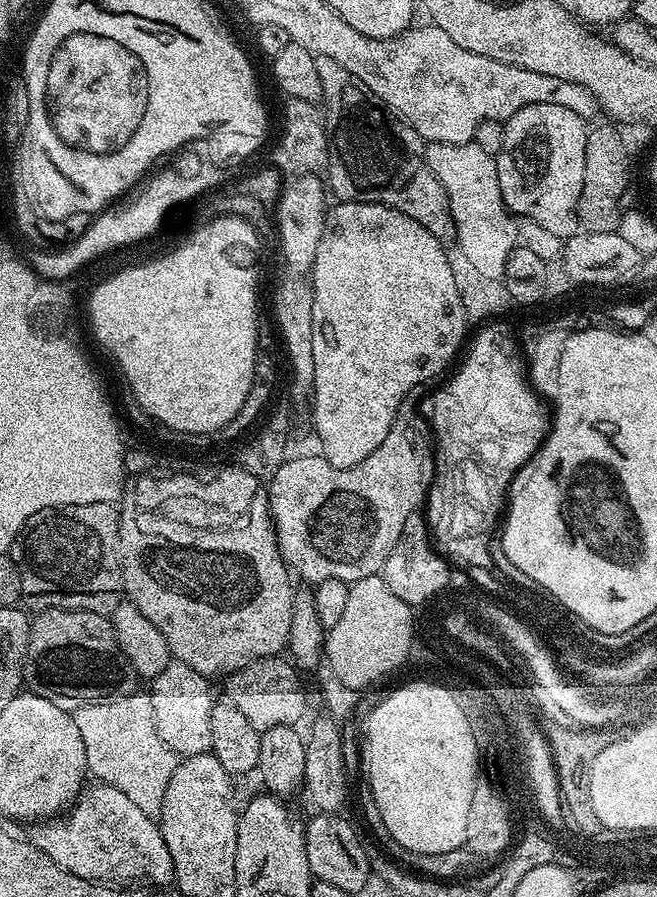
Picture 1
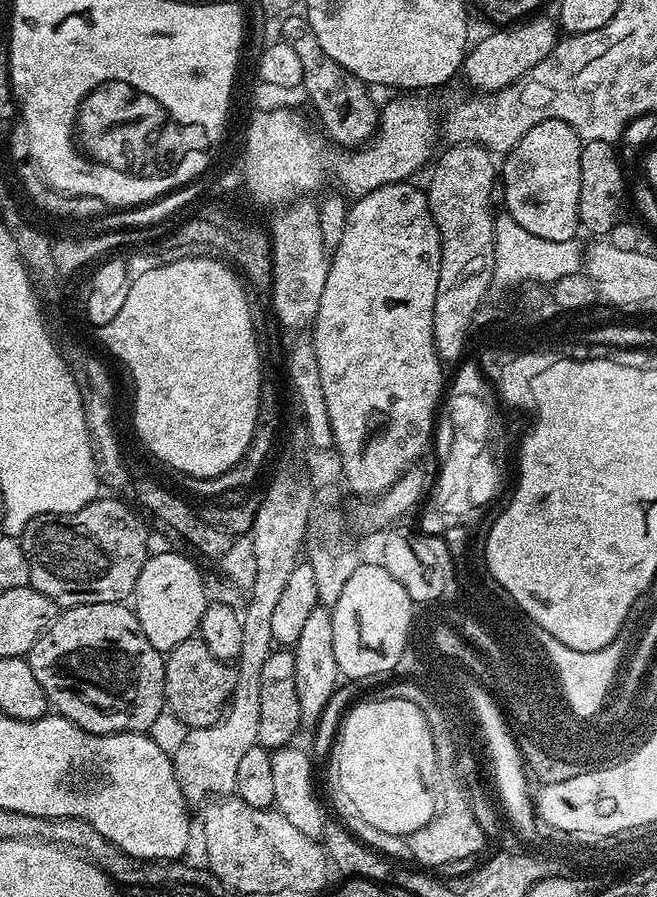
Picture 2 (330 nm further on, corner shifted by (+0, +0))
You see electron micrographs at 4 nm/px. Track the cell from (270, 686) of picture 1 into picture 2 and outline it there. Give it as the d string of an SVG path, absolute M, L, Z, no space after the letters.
M193 638L167 653L164 662L164 698L170 712L189 730L214 726L222 719L236 688L238 672L231 663L218 659L204 640Z

